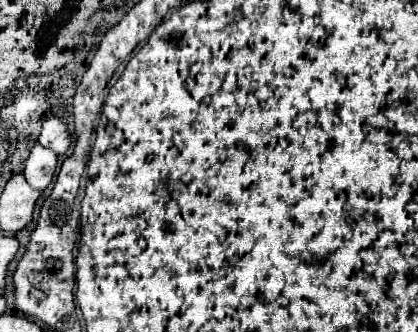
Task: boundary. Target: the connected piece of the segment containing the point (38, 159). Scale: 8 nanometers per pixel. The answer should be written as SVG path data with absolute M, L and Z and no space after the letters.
M36 143L34 149L30 151L30 157L24 167L24 175L26 175L28 185L32 189L44 191L54 177L56 163L58 163L58 155L52 153L52 149L44 149L42 145Z

